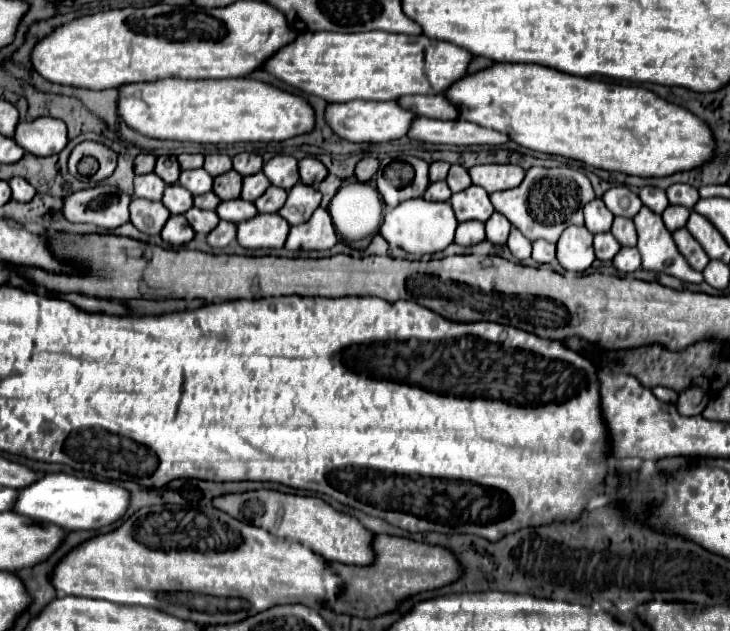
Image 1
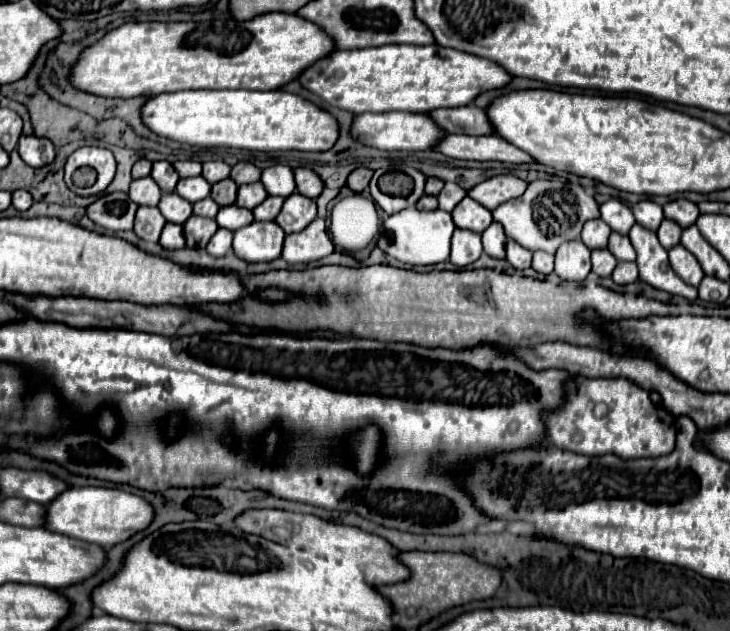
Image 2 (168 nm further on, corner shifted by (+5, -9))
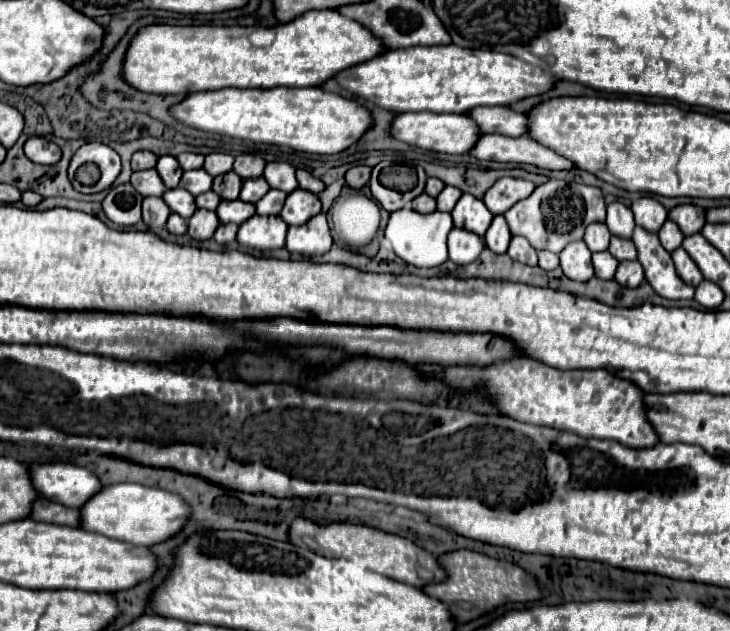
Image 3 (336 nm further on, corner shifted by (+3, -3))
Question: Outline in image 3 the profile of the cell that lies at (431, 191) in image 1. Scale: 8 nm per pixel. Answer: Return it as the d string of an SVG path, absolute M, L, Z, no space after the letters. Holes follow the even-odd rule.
M422 193L412 201L412 209L418 213L432 213L432 211L436 211L436 199Z

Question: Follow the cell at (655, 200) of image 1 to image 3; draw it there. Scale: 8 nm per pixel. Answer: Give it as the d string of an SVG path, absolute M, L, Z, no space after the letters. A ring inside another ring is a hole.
M640 197L638 201L632 203L632 211L634 211L634 219L636 225L656 233L662 223L668 219L668 211L662 203L658 203L654 197Z

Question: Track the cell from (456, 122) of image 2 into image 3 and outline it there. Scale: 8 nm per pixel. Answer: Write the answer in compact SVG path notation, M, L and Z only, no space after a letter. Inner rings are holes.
M474 107L466 113L482 133L518 137L526 133L526 115L508 107Z

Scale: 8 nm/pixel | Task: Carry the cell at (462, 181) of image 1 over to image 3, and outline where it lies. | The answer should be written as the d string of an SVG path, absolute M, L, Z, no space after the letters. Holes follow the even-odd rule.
M446 185L446 187L442 189L442 193L436 197L436 199L438 199L438 209L440 209L440 211L452 211L454 205L456 205L456 201L460 199L460 195L462 195L462 191L460 191L458 187Z

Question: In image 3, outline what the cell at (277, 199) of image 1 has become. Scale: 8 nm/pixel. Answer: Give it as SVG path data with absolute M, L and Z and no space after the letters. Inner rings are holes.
M270 189L266 197L262 197L262 201L256 203L256 213L258 215L278 215L284 207L284 201L286 201L286 193L278 189Z

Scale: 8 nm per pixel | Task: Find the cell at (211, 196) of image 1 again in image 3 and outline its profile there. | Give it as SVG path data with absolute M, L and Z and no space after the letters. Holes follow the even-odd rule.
M208 191L208 193L202 193L202 195L198 195L198 197L196 197L196 205L198 205L200 209L216 211L218 203L220 203L220 197L218 197L214 191Z

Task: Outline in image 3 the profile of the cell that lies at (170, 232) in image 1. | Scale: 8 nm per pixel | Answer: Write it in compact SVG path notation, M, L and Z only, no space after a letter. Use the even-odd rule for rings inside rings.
M170 215L166 227L168 227L168 231L170 231L172 235L184 235L184 233L186 233L186 219L182 219L182 217L178 217L178 215Z

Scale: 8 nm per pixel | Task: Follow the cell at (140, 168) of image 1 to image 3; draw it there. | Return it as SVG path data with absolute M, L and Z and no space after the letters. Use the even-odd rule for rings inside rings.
M138 151L132 155L132 169L140 171L140 169L152 169L156 165L158 157L150 151Z

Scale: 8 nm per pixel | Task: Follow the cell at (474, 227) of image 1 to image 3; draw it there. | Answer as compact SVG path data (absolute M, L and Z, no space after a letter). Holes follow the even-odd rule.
M454 227L450 231L450 235L448 235L450 261L454 261L456 265L470 265L470 263L474 263L480 257L482 249L484 249L482 237L478 237L472 231Z

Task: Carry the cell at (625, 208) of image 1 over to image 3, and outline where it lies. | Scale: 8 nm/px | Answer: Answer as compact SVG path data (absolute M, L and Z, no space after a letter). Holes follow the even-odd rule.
M620 201L610 203L610 205L608 205L608 215L606 215L606 225L608 225L608 229L610 229L612 235L630 239L634 227L636 227L632 209L626 207L626 205L620 203Z

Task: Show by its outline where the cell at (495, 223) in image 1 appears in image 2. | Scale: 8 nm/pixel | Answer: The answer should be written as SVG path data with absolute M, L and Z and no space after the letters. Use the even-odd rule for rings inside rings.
M492 223L484 233L482 233L482 245L484 253L494 257L494 259L504 259L506 255L506 233L500 223Z

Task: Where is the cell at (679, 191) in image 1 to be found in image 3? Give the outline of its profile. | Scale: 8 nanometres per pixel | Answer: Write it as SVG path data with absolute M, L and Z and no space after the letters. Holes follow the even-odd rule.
M676 205L668 217L678 223L678 227L682 229L684 235L690 235L690 233L698 233L702 229L702 225L706 223L706 217L704 217L704 209L702 207L696 207L696 205Z

